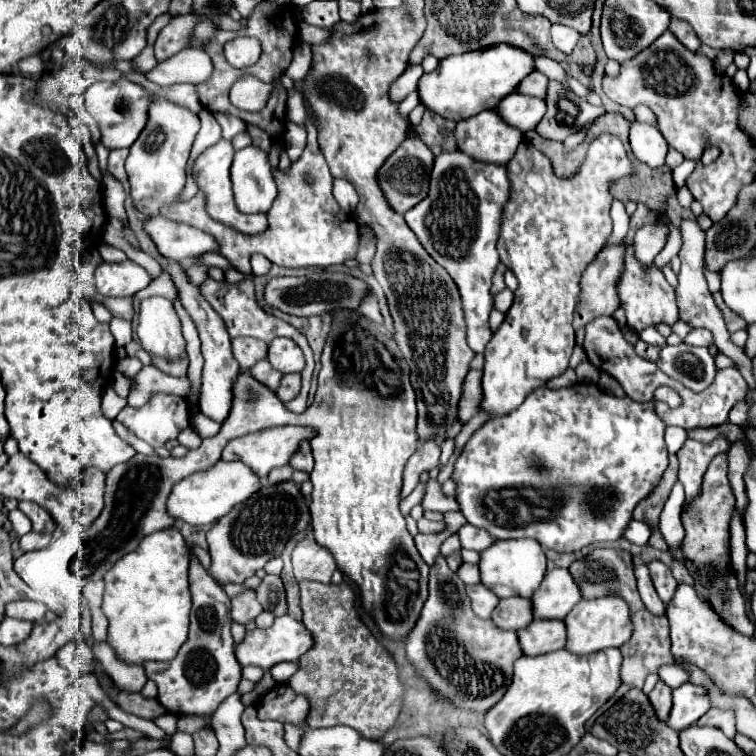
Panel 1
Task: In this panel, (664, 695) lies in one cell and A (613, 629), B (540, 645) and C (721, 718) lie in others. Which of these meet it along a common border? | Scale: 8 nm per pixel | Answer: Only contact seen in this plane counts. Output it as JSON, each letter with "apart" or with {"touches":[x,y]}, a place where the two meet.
{"A":"apart","B":"apart","C":"apart"}

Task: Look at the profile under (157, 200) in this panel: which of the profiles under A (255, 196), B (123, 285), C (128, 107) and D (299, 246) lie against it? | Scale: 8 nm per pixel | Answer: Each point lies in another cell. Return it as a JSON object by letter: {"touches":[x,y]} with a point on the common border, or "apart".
{"A":"apart","B":"apart","C":{"touches":[146,122]},"D":{"touches":[168,205]}}

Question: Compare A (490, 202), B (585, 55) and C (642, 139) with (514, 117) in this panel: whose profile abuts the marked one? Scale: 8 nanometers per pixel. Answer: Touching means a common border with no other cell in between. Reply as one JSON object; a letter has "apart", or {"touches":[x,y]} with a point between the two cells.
{"A":"apart","B":"apart","C":"apart"}

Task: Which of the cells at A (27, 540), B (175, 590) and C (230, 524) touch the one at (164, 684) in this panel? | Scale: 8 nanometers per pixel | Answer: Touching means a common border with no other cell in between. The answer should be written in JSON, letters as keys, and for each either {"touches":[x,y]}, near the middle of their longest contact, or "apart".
{"A":"apart","B":{"touches":[189,619]},"C":{"touches":[213,578]}}

